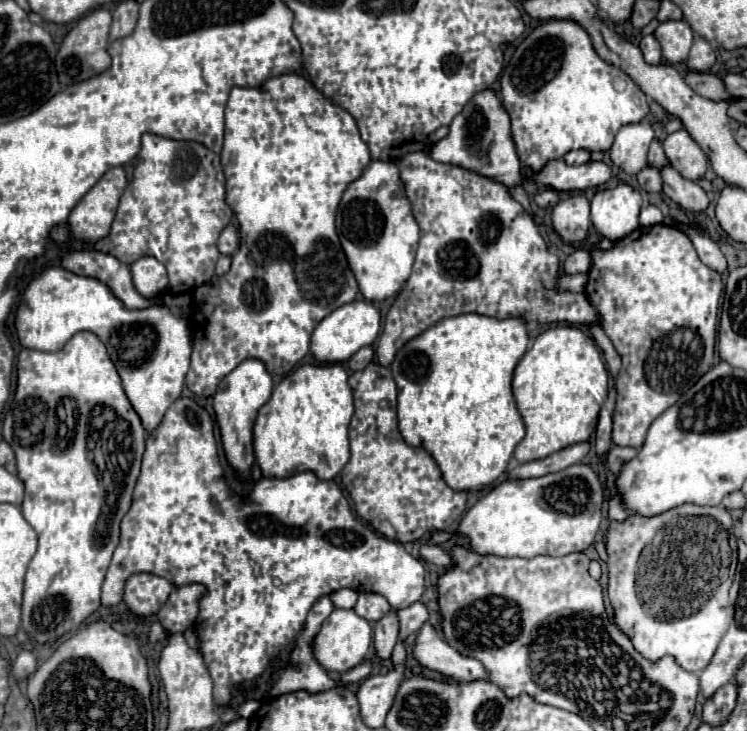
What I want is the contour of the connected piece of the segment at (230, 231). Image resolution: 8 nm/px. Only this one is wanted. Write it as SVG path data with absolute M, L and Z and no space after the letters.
M227 225L217 241L217 247L221 253L227 253L227 255L233 255L239 247L239 237L237 237L237 229L233 225Z

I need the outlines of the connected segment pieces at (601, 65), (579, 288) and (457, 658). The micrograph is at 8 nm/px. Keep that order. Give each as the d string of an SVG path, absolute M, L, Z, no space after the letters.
M547 21L521 41L503 69L501 101L511 117L517 155L533 171L571 149L609 151L623 125L639 123L649 113L645 93L595 53L587 31L575 21Z
M561 273L561 291L583 293L585 283L587 283L587 275L565 275L565 273Z
M425 623L421 627L421 633L417 637L415 649L413 649L417 661L433 671L439 671L441 675L459 681L459 683L471 683L477 679L487 679L489 673L485 671L483 663L465 657L459 651L453 651L431 627L431 623Z

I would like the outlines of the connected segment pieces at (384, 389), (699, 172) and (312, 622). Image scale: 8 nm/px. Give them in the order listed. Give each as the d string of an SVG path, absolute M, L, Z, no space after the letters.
M369 363L363 371L357 371L349 377L349 385L355 395L355 413L349 427L349 441L351 441L351 457L349 463L341 471L341 481L345 489L349 491L357 513L371 523L375 531L385 535L387 539L409 543L421 539L425 533L431 533L435 529L447 531L455 519L461 517L467 505L467 493L453 491L447 487L447 483L441 477L441 471L433 457L421 449L411 447L403 441L399 427L397 427L397 385L393 381L393 375L387 367L381 367L379 363Z
M679 129L663 141L669 165L689 181L699 181L707 169L707 157L685 129Z
M321 597L321 599L311 607L311 611L309 611L309 615L307 615L307 621L305 621L305 627L303 627L303 631L297 635L295 647L293 647L293 651L291 651L291 655L289 655L291 665L289 665L289 667L283 667L283 669L279 669L279 671L273 673L273 679L271 679L271 687L269 687L267 697L273 699L273 697L281 697L281 695L285 695L285 693L297 693L297 691L307 691L307 693L311 693L311 695L317 695L317 693L329 691L329 689L333 689L333 687L339 685L337 679L333 679L333 677L319 665L319 661L315 659L315 653L313 653L313 641L315 641L315 637L317 637L317 633L319 633L319 629L321 629L321 625L323 625L323 621L331 615L331 611L333 611L333 603L331 603L329 597Z

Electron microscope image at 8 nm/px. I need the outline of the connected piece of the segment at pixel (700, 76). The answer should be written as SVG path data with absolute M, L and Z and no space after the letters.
M689 71L685 75L685 83L693 87L701 97L721 101L721 99L731 99L731 95L725 95L725 89L721 87L721 79L713 73L699 73L699 71Z

